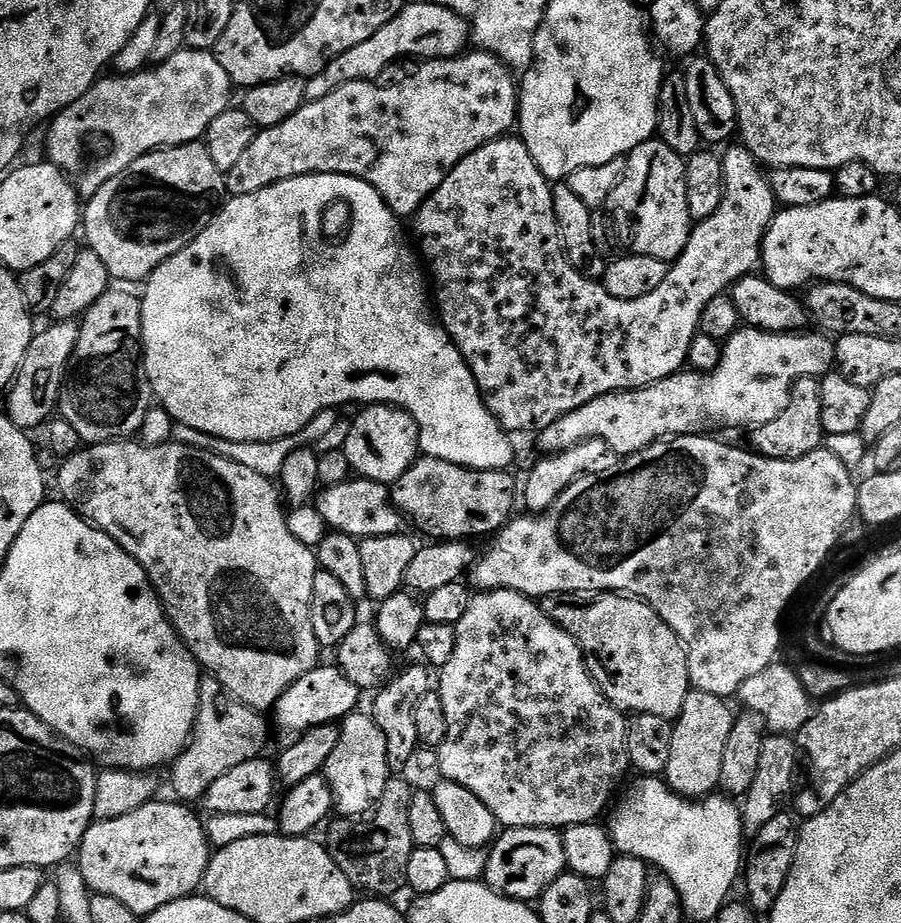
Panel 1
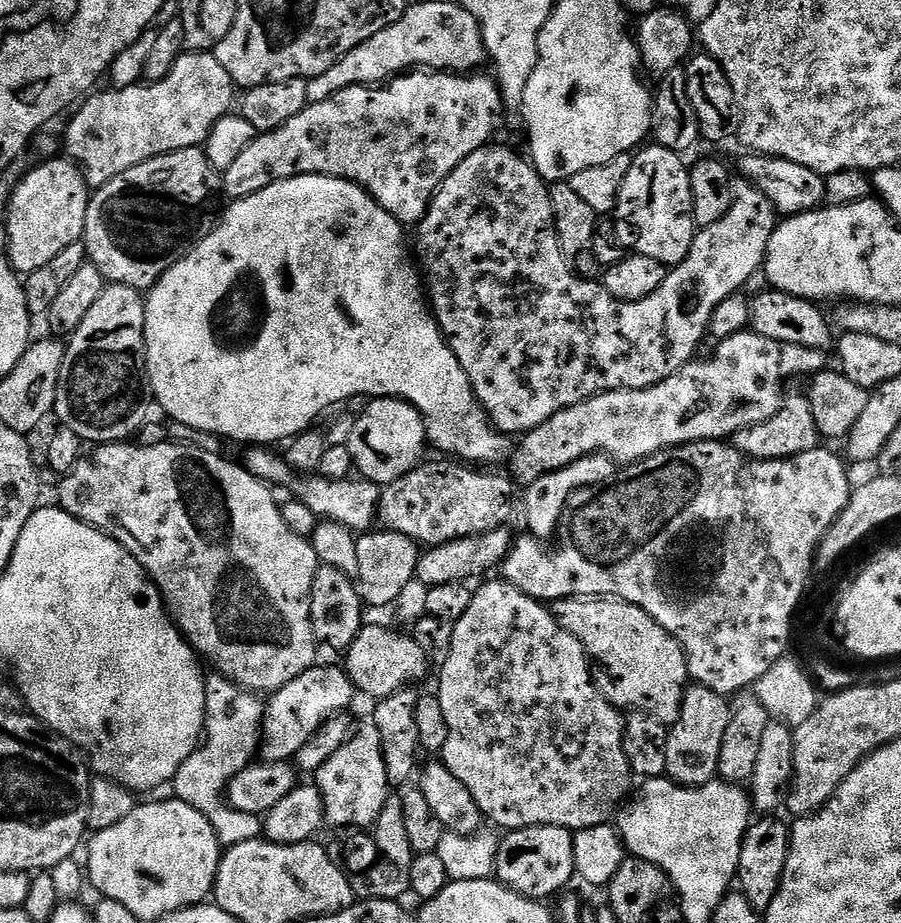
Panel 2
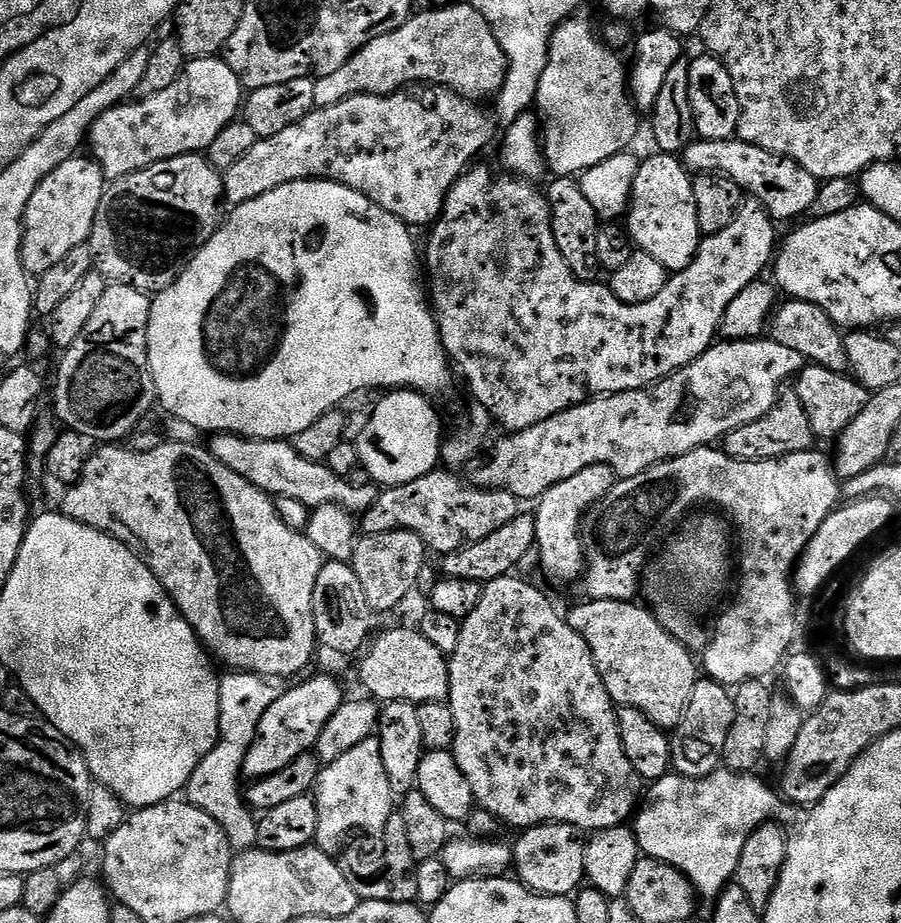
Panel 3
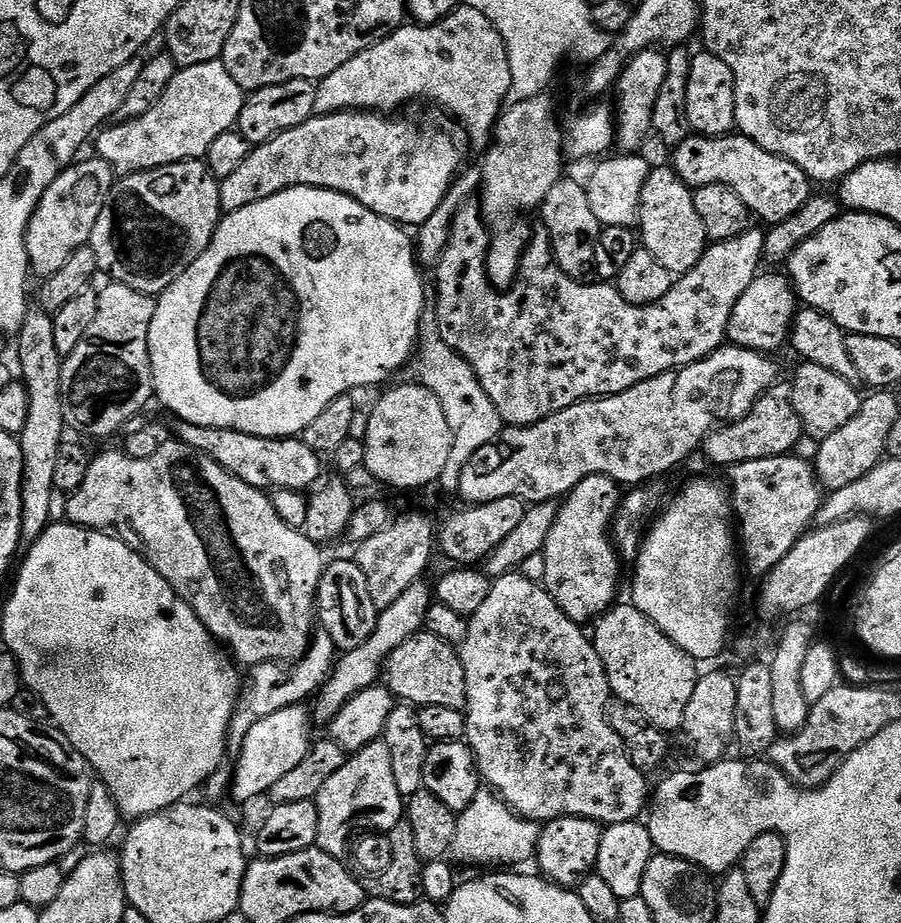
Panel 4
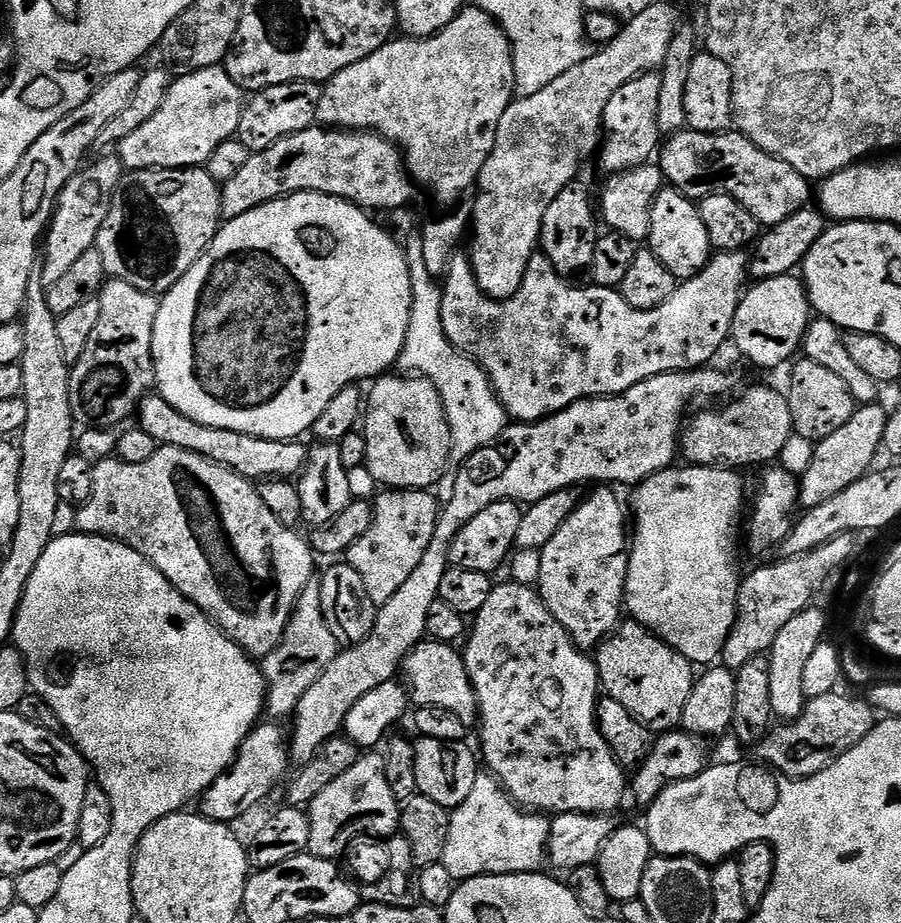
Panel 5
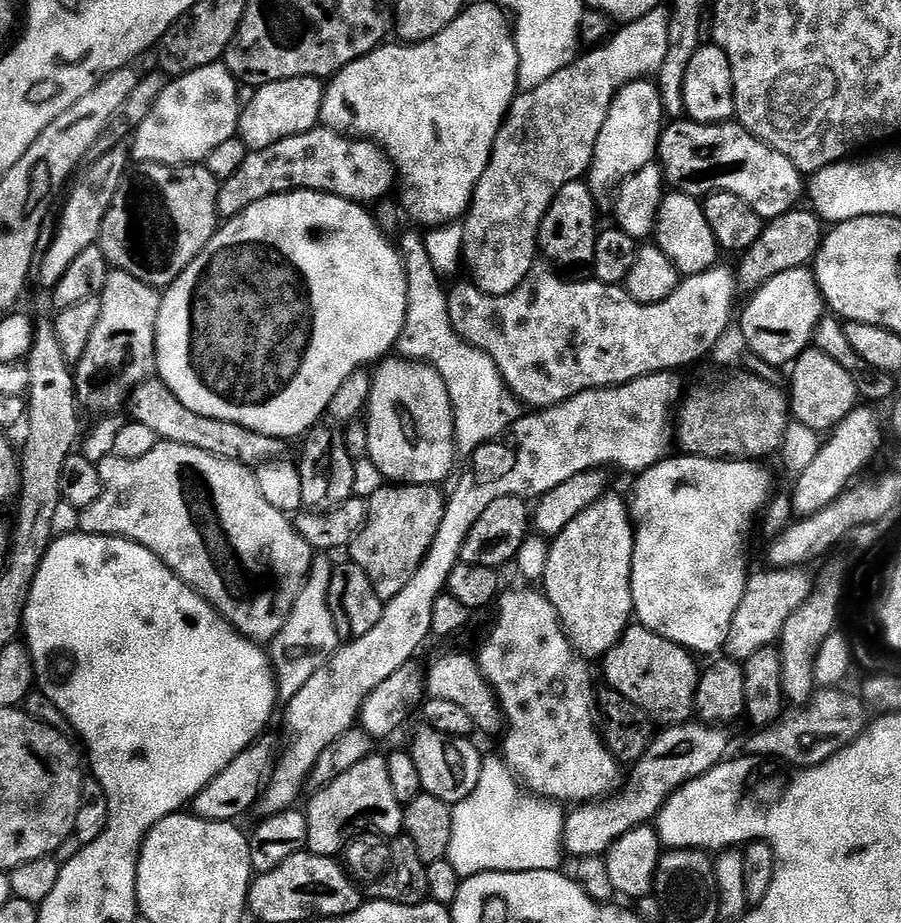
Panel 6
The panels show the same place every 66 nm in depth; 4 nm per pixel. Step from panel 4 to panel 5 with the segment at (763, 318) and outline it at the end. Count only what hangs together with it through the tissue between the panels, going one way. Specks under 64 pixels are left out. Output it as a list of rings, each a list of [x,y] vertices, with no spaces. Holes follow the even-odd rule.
[[[789,274],[769,280],[757,280],[740,297],[740,305],[732,323],[734,344],[736,340],[737,346],[754,363],[761,364],[764,368],[776,368],[784,363],[787,365],[797,355],[795,352],[801,351],[813,316],[813,301],[799,275]]]

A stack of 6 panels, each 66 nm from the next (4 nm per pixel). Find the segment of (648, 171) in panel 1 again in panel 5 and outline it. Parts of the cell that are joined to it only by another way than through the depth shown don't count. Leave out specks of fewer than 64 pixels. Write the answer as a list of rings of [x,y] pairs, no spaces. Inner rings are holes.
[[[671,186],[660,191],[652,204],[650,234],[646,244],[680,282],[698,275],[714,255],[710,234],[706,230],[706,222],[702,222],[697,201]]]

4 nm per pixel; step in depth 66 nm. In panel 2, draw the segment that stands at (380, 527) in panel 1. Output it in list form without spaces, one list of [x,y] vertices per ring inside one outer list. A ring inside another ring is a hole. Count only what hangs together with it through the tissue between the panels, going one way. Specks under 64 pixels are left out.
[[[252,446],[245,452],[248,453],[242,457],[242,463],[250,474],[254,474],[269,486],[281,484],[282,487],[288,488],[293,483],[291,495],[306,506],[310,506],[310,510],[314,510],[314,514],[321,521],[340,523],[357,534],[369,531],[377,523],[381,485],[375,484],[373,480],[363,478],[327,480],[325,476],[319,474],[297,475],[287,459],[281,453],[279,456],[271,447]]]

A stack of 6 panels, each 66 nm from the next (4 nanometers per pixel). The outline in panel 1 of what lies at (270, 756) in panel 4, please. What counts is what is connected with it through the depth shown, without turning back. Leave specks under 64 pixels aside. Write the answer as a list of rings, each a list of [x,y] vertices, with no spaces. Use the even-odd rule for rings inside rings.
[[[317,666],[310,669],[302,678],[298,678],[298,682],[291,684],[282,694],[282,698],[278,698],[274,709],[276,715],[276,724],[274,720],[274,728],[281,732],[287,738],[299,738],[311,728],[317,728],[323,724],[336,724],[343,721],[344,717],[351,712],[357,711],[361,707],[360,696],[361,689],[355,688],[348,679],[340,673],[339,667],[331,666],[332,668],[324,668],[325,666]]]

